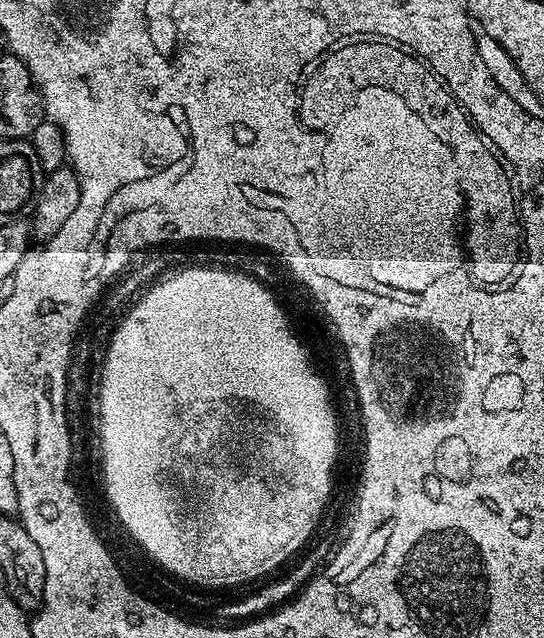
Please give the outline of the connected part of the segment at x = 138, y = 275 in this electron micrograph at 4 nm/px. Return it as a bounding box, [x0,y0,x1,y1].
[64,240,156,372]

